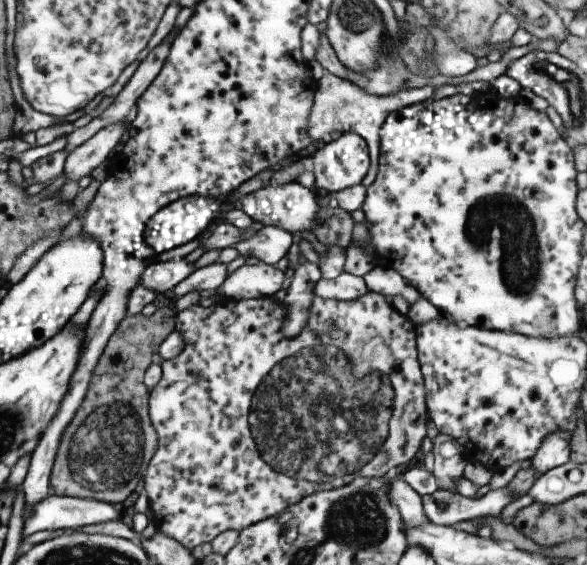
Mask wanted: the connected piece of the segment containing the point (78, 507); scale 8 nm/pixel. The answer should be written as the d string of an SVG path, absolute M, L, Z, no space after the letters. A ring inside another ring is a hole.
M51 493L46 499L35 503L30 511L24 519L25 535L44 530L81 531L82 527L94 523L121 519L115 505L108 502Z

